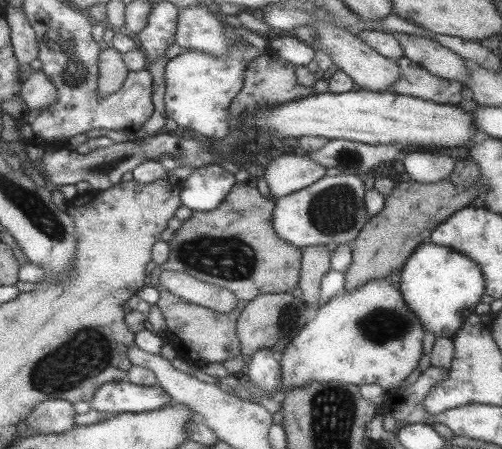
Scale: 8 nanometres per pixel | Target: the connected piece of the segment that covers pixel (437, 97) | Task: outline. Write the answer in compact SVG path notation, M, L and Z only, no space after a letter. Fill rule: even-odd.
M405 55L396 60L401 68L401 77L391 85L390 90L397 94L407 94L439 104L456 105L462 101L463 84L457 80L447 80L435 76Z

